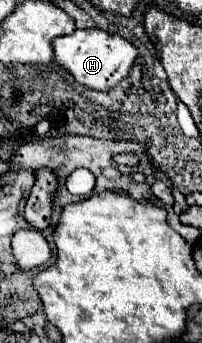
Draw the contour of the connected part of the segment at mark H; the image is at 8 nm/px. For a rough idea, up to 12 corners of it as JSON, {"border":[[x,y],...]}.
{"border":[[99,28],[55,38],[55,62],[89,90],[125,80],[137,50]]}

